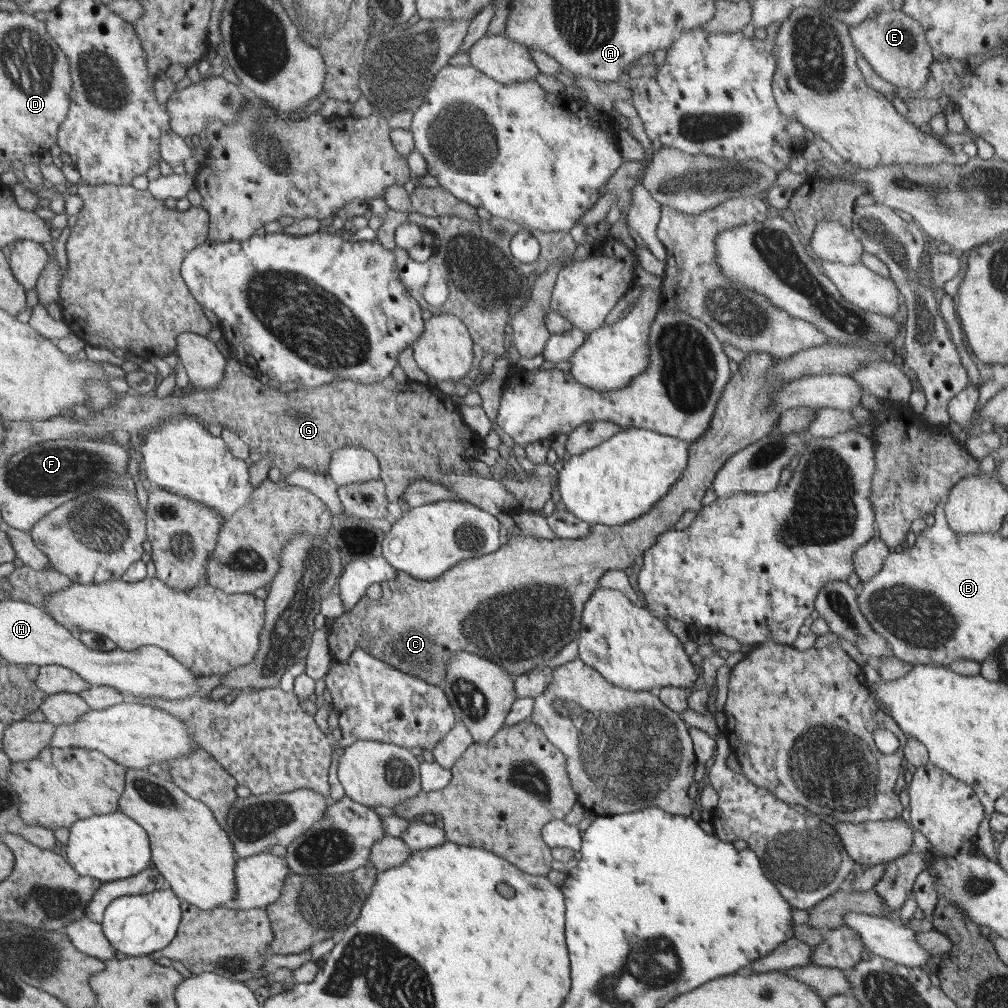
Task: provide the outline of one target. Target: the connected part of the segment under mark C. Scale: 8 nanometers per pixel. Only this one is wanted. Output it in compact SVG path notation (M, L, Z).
M764 352L747 354L739 364L738 372L734 372L733 379L725 388L709 430L689 444L688 468L684 470L682 478L645 515L618 526L591 525L590 532L577 539L556 537L550 540L526 533L509 536L506 548L502 547L489 555L462 560L436 580L415 579L404 571L397 571L396 578L380 583L384 594L382 599L371 600L365 596L354 608L336 617L327 628L327 643L332 658L348 660L351 653L360 648L402 672L439 686L445 683L450 662L453 662L452 656L456 656L458 652L472 652L482 658L494 660L515 677L552 660L566 644L580 635L585 604L599 587L600 578L609 570L624 571L639 562L640 557L654 546L663 532L668 528L674 530L674 524L686 510L698 513L708 486L713 486L712 480L717 478L724 464L739 451L768 436L777 426L780 412L773 407L773 395L778 386L787 382L771 383L766 380L766 373L775 365L775 360Z

